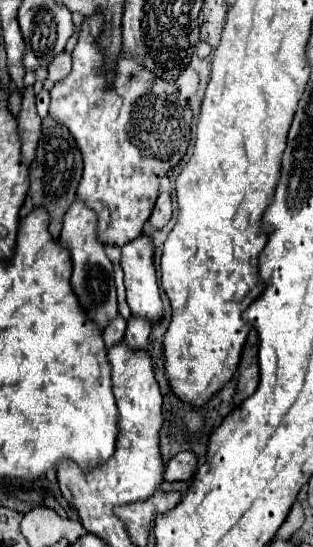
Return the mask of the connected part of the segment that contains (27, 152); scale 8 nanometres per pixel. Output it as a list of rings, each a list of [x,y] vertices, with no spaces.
[[[27,87],[23,91],[23,105],[21,111],[17,115],[19,121],[19,137],[21,137],[21,153],[25,161],[33,161],[35,157],[35,147],[37,147],[37,139],[41,135],[41,117],[37,115],[35,109],[35,91],[33,87]]]

